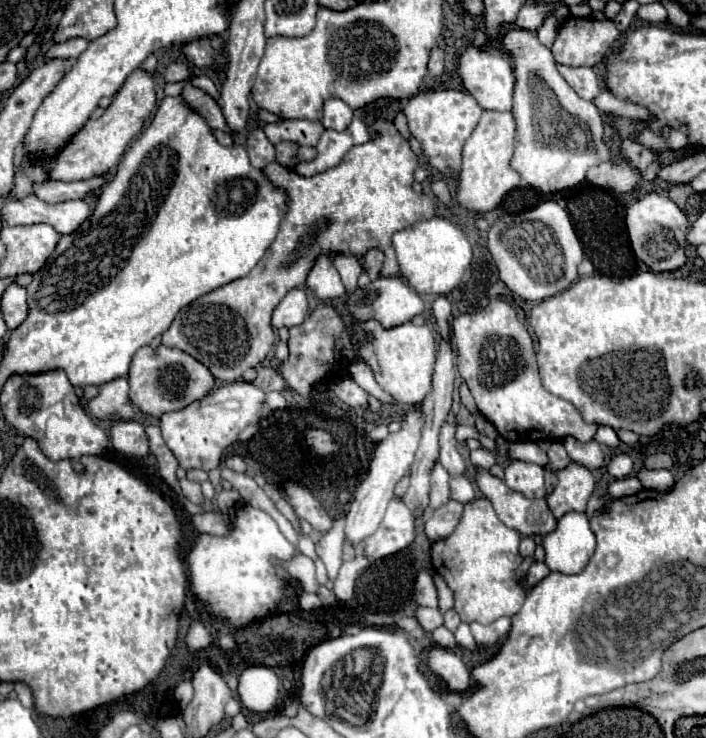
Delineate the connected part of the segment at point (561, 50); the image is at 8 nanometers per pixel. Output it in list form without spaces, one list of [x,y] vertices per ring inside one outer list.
[[[568,18],[552,46],[556,62],[568,66],[596,66],[618,38],[614,22],[596,18]]]

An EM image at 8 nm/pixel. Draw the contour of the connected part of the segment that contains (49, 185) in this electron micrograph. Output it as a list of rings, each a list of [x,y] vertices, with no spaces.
[[[102,176],[90,178],[90,180],[82,180],[82,182],[56,182],[56,180],[48,180],[48,182],[42,182],[42,184],[34,184],[32,190],[44,202],[56,204],[56,202],[72,200],[72,198],[84,198],[92,188],[100,188],[102,184],[104,184]]]

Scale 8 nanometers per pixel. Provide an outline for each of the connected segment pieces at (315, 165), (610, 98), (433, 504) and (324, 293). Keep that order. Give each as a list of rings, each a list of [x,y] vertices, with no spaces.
[[[354,118],[350,122],[350,126],[346,130],[342,130],[342,132],[326,128],[322,132],[318,144],[316,144],[318,156],[312,162],[298,164],[296,172],[302,174],[302,176],[314,176],[314,174],[320,174],[322,170],[334,168],[334,166],[338,166],[342,162],[344,154],[352,148],[352,144],[362,144],[366,140],[370,140],[370,136],[366,132],[366,126],[358,118]]]
[[[604,90],[598,98],[594,98],[594,104],[598,106],[598,110],[602,112],[610,112],[616,116],[626,116],[626,118],[646,118],[646,120],[654,120],[650,110],[632,102],[622,102],[618,100],[610,90]]]
[[[436,462],[432,470],[432,490],[430,490],[430,508],[438,510],[450,500],[450,484],[448,484],[448,472],[440,462]]]
[[[318,256],[314,268],[308,274],[306,286],[316,294],[320,300],[334,300],[344,296],[344,284],[340,282],[340,274],[334,268],[328,256]]]

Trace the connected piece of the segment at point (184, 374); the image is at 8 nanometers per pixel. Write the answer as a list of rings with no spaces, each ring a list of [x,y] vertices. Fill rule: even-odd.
[[[142,346],[130,364],[130,400],[144,412],[160,418],[166,412],[182,410],[190,402],[204,398],[212,386],[214,386],[214,376],[206,366],[202,366],[198,360],[194,360],[190,354],[168,348],[168,346],[158,346],[156,350],[150,346]]]

